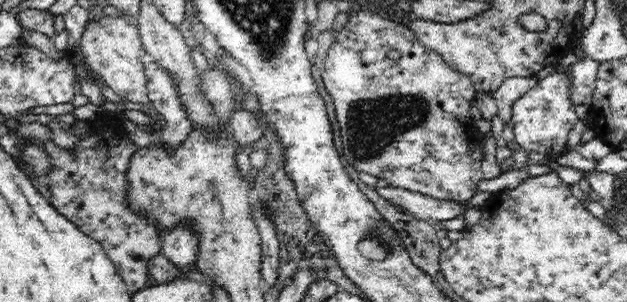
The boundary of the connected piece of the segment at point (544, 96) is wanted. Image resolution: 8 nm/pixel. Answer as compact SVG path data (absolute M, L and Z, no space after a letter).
M562 72L550 73L540 79L538 84L527 90L512 105L512 124L514 125L515 142L529 151L545 155L549 159L556 159L567 151L568 134L577 124L574 105L570 101L570 81Z

